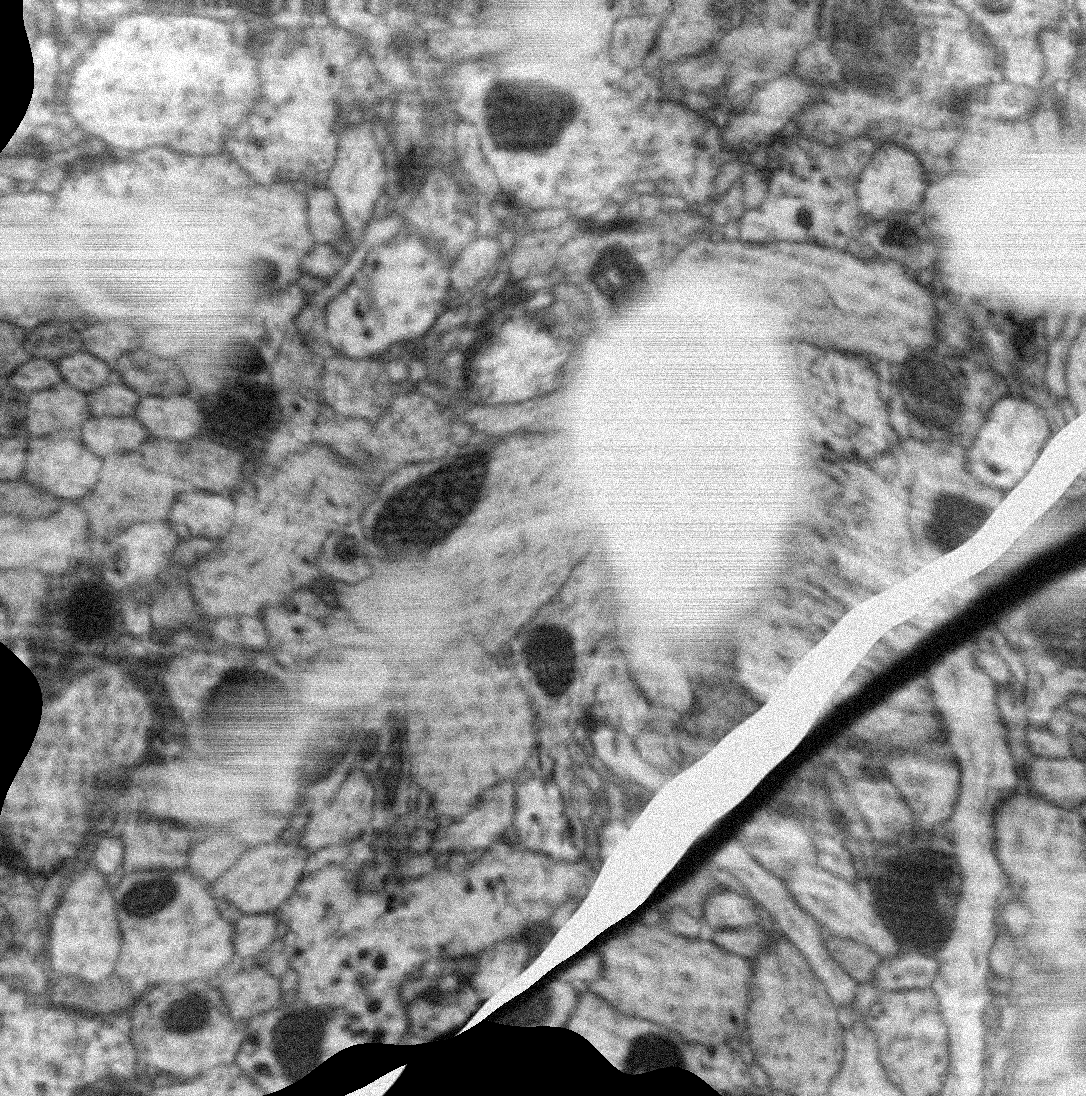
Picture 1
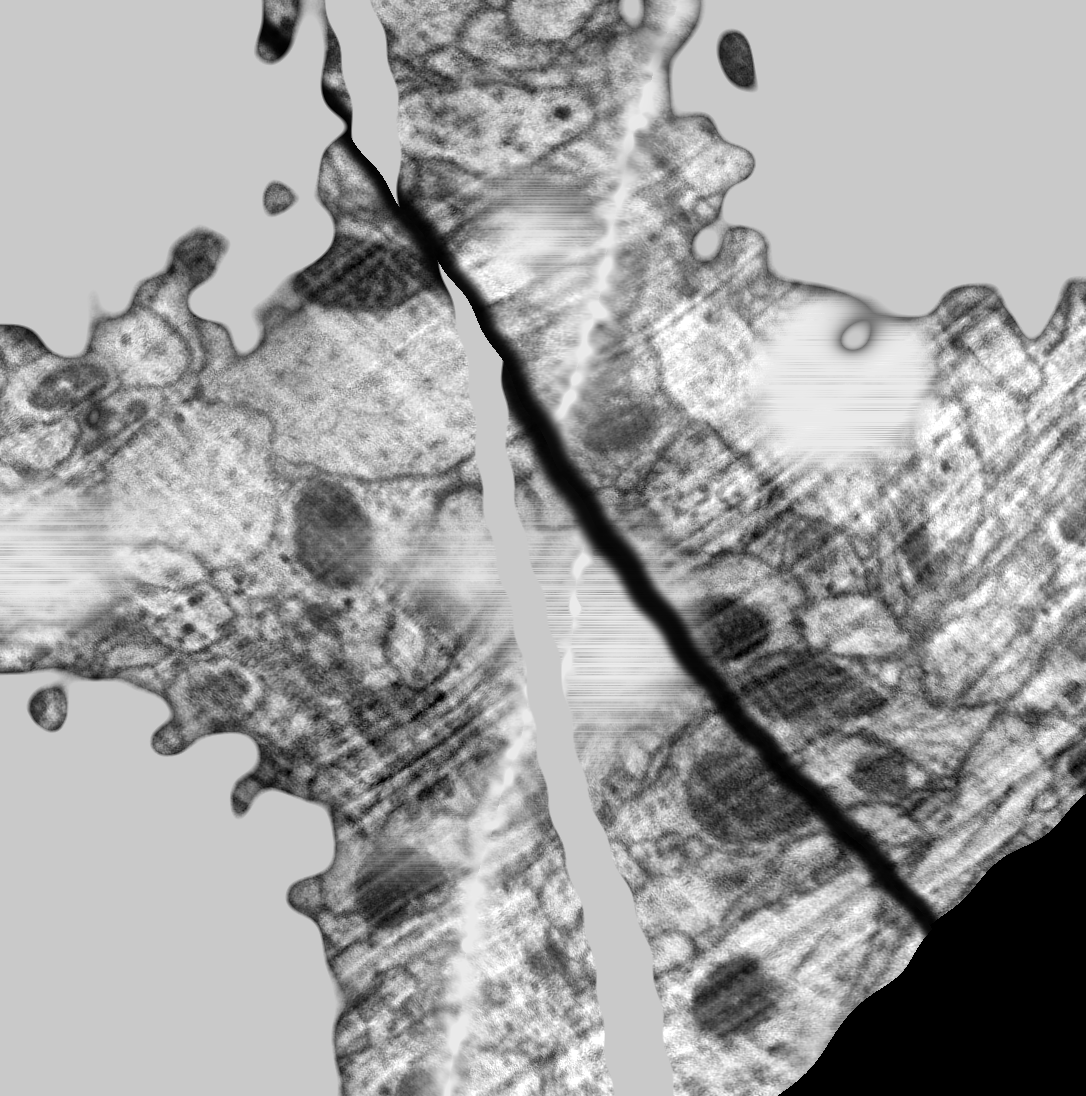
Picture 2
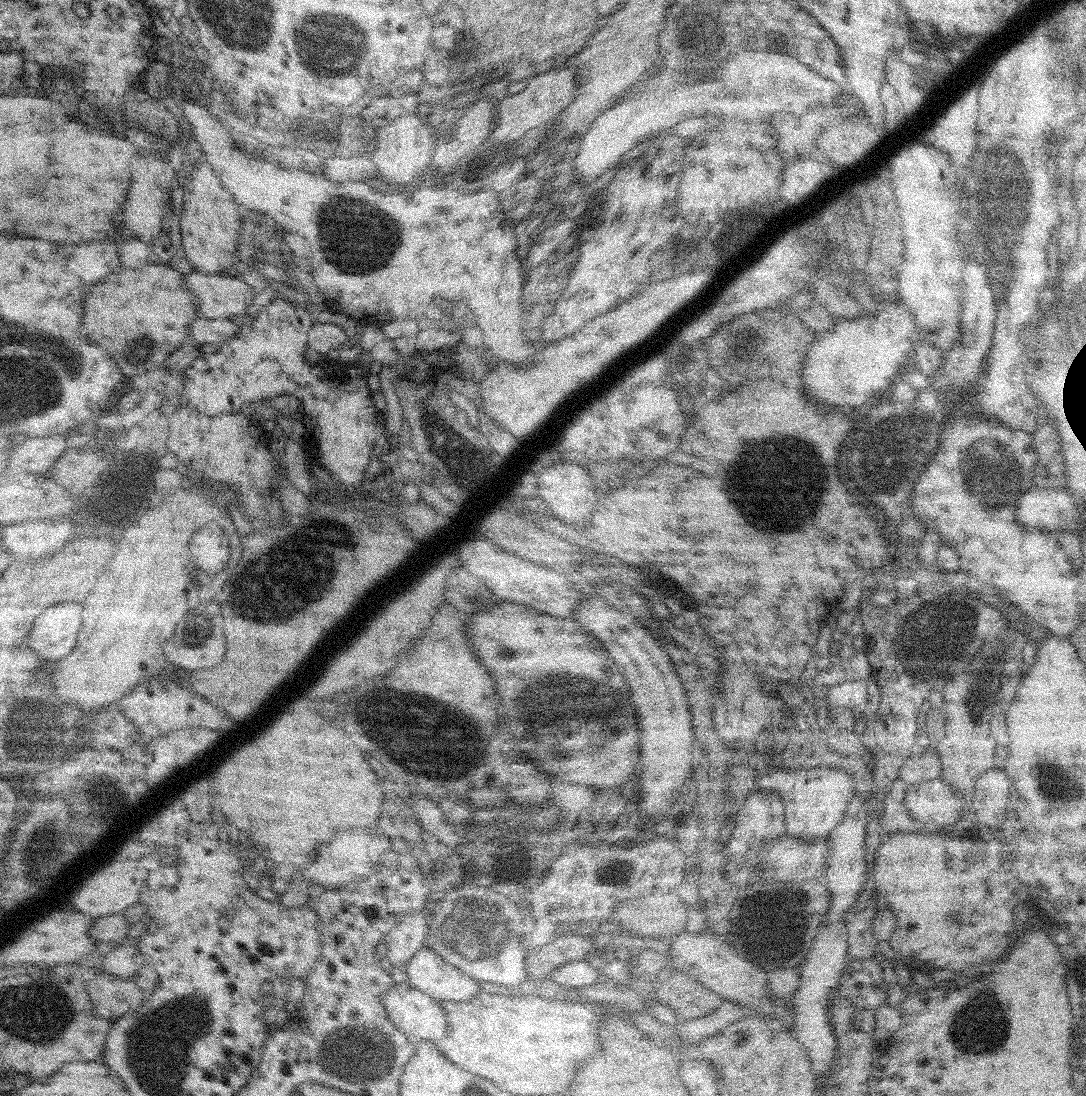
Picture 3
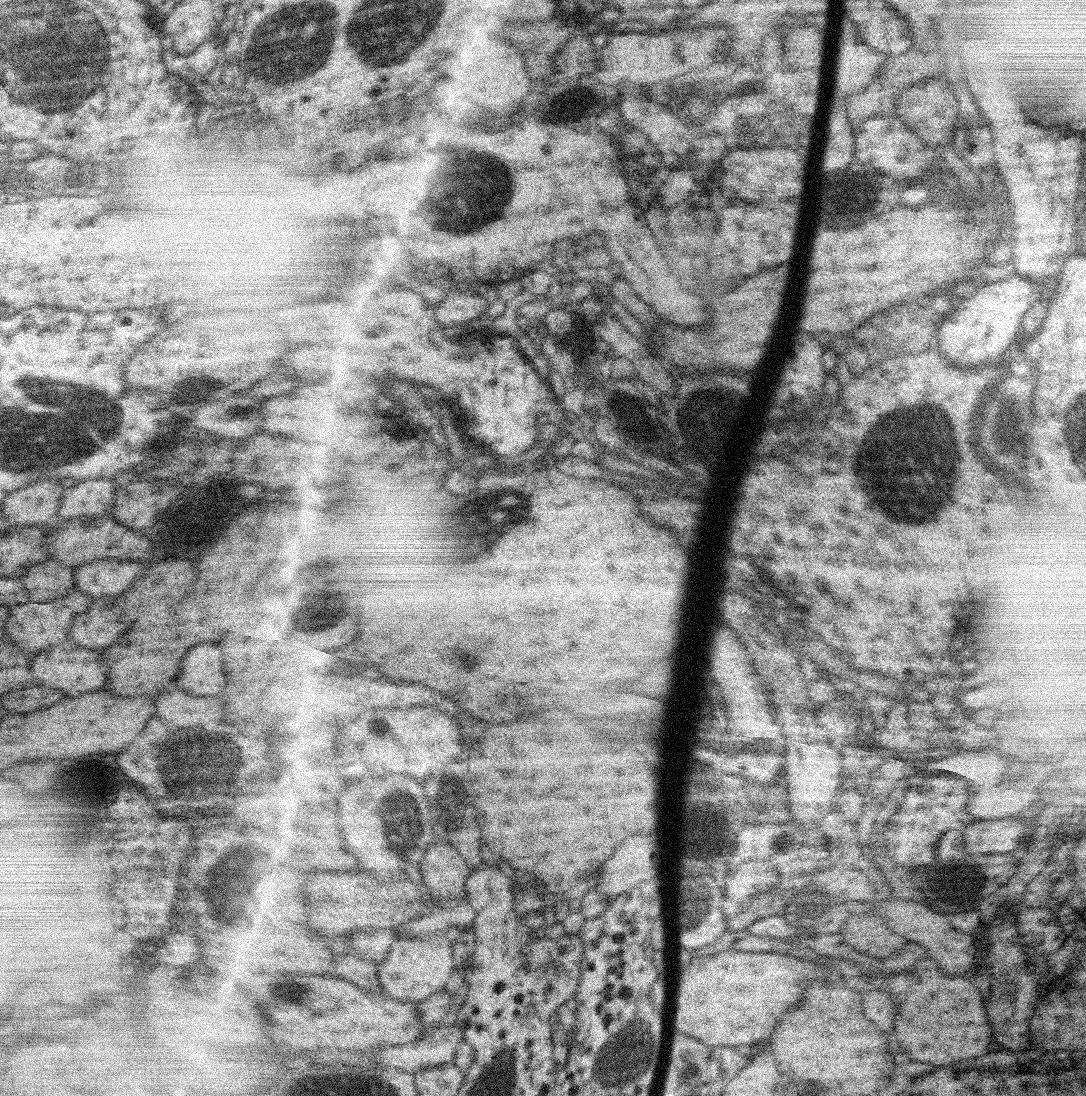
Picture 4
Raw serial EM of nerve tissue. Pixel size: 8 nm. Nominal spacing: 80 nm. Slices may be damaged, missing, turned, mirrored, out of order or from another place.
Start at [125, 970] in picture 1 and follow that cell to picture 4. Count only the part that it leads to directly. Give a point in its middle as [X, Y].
[329, 1013]

